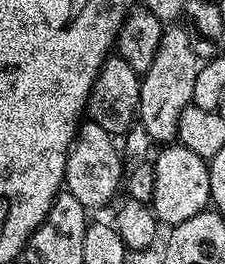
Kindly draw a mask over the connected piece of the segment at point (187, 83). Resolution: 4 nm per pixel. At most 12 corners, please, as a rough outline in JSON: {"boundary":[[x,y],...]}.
{"boundary":[[169,24],[140,78],[138,123],[175,142],[198,68],[193,34]]}

